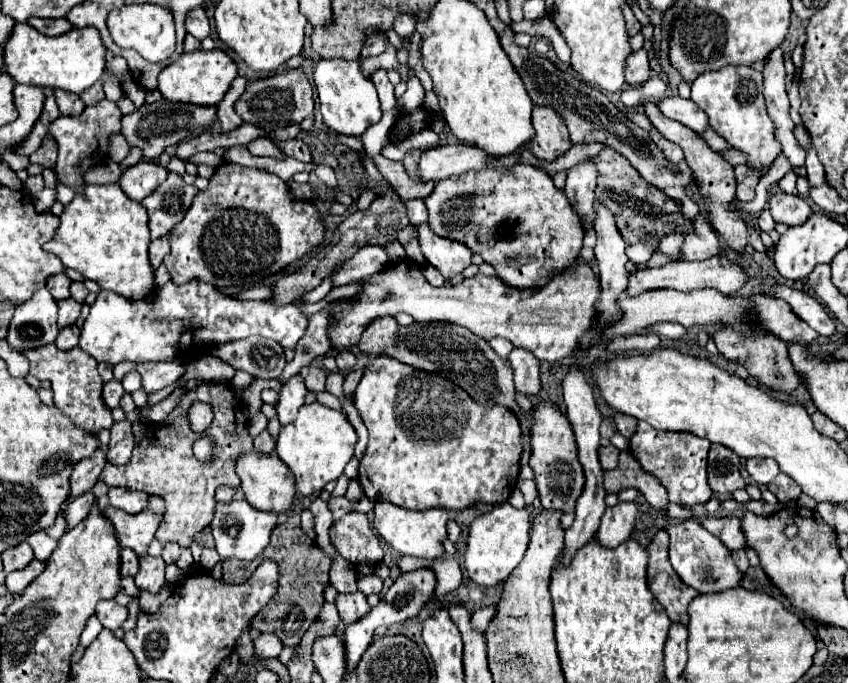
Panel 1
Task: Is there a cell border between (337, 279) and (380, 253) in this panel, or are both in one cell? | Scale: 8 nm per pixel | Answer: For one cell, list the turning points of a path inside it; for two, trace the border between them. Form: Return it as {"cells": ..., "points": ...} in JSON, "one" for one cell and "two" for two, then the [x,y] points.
{"cells":"one","points":[[346,268]]}

